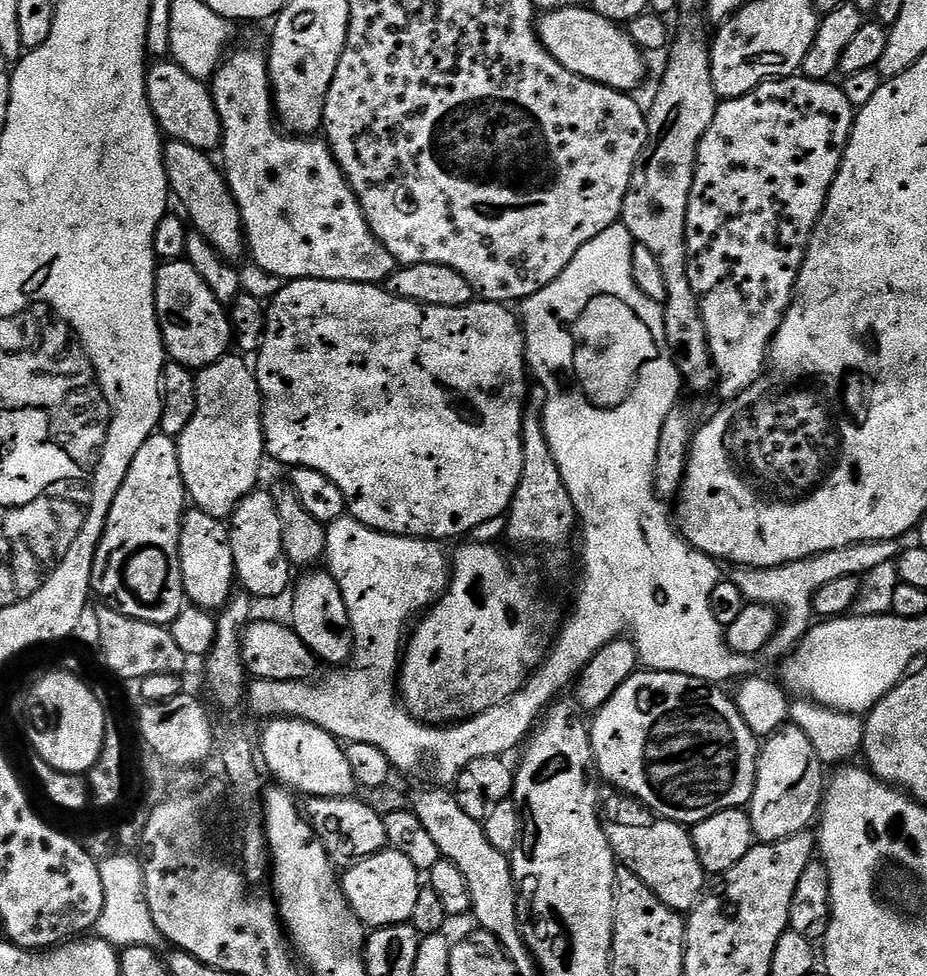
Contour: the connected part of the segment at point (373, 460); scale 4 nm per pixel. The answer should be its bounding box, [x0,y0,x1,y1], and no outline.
[254,280,526,542]

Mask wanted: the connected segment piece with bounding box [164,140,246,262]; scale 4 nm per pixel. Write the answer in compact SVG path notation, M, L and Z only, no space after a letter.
M168 140L164 145L164 169L166 170L166 178L168 179L168 186L173 197L176 196L180 199L180 204L184 209L182 209L183 215L187 217L190 221L191 227L195 229L195 231L199 232L202 238L206 238L210 242L210 246L214 246L214 250L218 250L218 254L224 257L225 260L229 262L239 261L239 256L242 257L246 252L246 241L244 238L244 223L242 222L242 218L240 217L240 211L238 210L238 206L236 205L236 199L232 196L232 191L228 188L228 181L224 178L224 173L218 167L217 161L216 164L212 161L213 157L209 155L207 152L203 152L202 150L198 150L194 146L186 146L186 142L178 142L177 140Z

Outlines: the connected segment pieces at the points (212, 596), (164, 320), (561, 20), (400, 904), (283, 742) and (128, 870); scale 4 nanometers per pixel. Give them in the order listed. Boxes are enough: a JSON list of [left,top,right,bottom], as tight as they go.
[[180,506,237,610],[156,259,233,370],[536,7,644,93],[340,847,421,930],[258,718,358,798],[94,854,165,950]]

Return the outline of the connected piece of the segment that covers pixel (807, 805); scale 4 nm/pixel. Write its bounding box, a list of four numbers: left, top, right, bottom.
[750,726,826,844]

